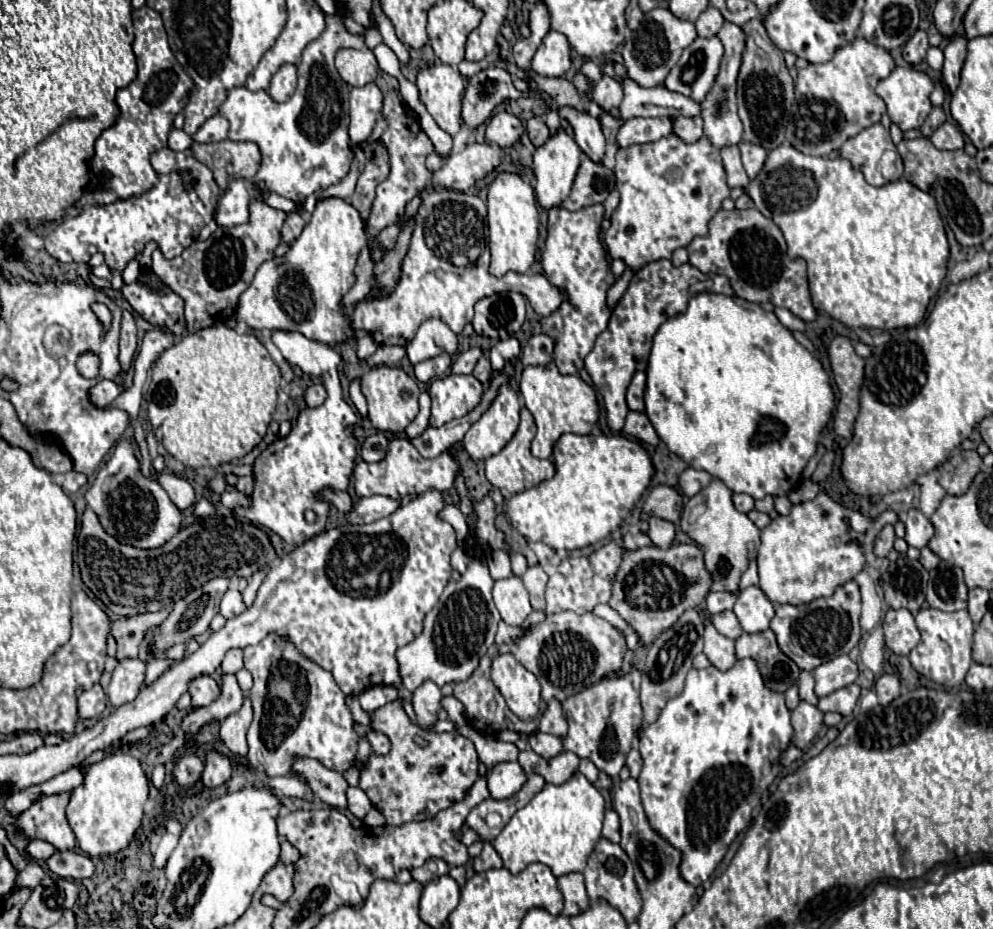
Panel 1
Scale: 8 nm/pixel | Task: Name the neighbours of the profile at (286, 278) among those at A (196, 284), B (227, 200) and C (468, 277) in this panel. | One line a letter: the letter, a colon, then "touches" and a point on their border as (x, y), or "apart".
A: touches (250, 284)
B: apart
C: touches (350, 326)

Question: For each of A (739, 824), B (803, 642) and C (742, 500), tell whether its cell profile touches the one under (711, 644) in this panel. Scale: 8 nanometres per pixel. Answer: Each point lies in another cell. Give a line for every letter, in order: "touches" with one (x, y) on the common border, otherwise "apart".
A: touches (725, 669)
B: apart
C: apart

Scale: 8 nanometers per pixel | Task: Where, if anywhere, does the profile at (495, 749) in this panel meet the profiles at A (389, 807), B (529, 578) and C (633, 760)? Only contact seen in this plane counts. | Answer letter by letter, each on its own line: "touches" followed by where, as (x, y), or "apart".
A: touches (472, 743)
B: apart
C: apart

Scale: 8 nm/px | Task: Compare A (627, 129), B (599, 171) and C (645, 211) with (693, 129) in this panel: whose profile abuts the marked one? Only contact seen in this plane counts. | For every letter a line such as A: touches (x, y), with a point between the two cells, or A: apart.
A: touches (672, 126)
B: apart
C: touches (685, 141)

